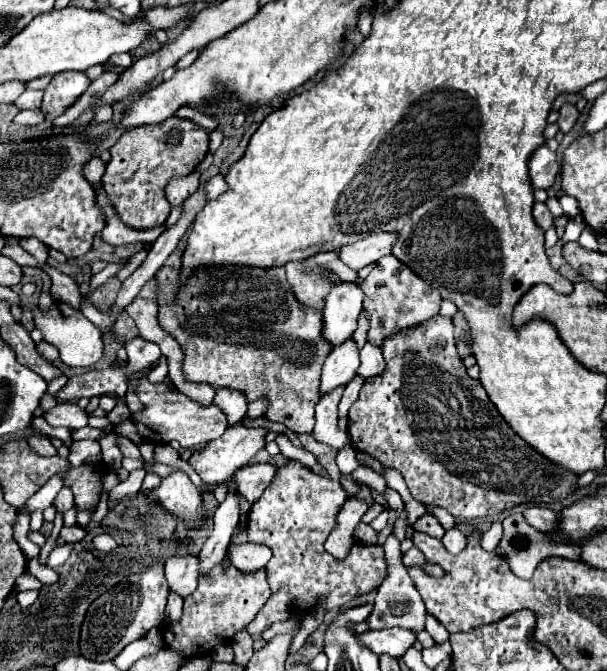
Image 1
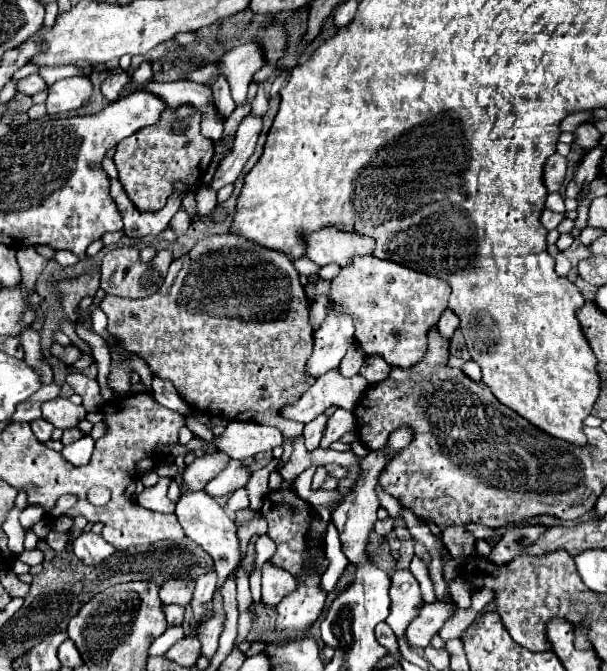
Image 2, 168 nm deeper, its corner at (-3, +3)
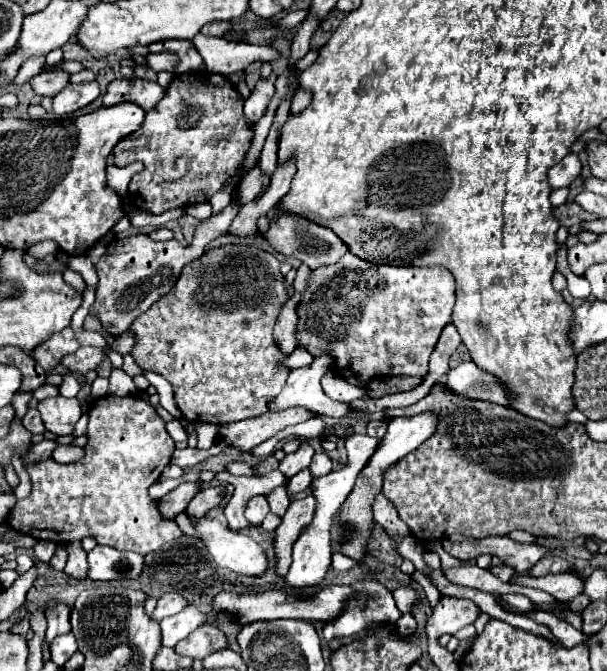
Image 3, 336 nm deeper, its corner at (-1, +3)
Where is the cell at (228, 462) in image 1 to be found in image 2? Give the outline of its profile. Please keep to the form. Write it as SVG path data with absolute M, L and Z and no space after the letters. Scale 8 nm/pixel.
M214 453L214 455L204 455L204 457L196 457L192 465L188 465L182 473L182 481L184 486L190 491L204 490L208 485L208 481L212 477L216 477L224 465L230 461L228 455L224 453Z

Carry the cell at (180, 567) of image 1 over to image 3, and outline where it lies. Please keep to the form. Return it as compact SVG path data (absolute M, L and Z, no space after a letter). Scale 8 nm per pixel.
M164 593L160 599L158 599L158 607L154 611L154 619L156 621L162 621L162 617L168 617L168 615L176 615L180 613L184 607L188 605L186 597L182 597L180 593Z

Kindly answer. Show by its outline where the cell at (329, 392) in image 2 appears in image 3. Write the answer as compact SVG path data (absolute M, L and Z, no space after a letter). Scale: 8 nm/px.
M290 407L284 411L268 411L264 415L242 419L242 421L236 421L230 425L220 425L218 433L228 445L238 447L242 451L250 451L256 445L260 445L262 441L268 441L270 437L280 433L282 429L304 423L314 417L316 417L316 413L312 413L308 409Z

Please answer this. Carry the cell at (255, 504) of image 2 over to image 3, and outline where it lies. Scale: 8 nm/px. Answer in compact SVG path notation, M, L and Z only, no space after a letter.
M304 441L304 443L298 447L298 451L288 453L288 455L280 461L280 471L282 471L286 477L292 477L292 475L296 475L298 471L302 471L302 469L306 469L306 467L310 465L312 455L314 455L314 447L312 447L308 441Z

